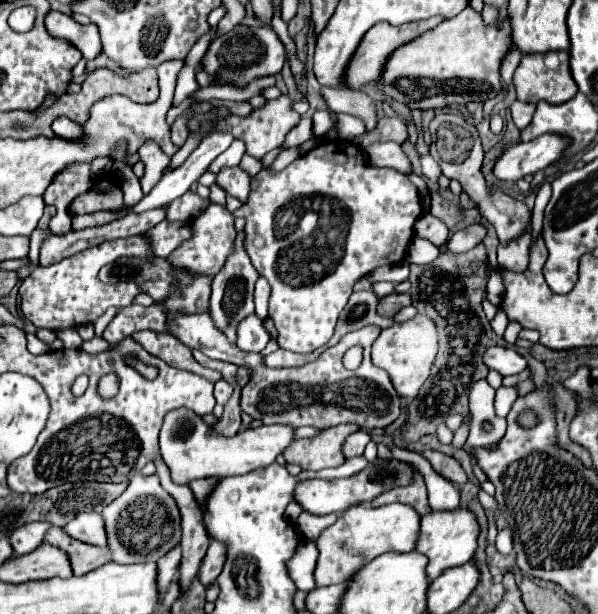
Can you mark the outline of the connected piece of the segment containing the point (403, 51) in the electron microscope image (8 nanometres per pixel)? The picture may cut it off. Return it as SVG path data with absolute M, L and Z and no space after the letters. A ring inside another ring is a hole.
M465 8L435 30L425 32L417 40L397 48L383 72L383 90L387 96L407 104L409 108L447 108L453 104L487 102L501 92L501 60L513 44L511 18L501 24L483 24L483 16L473 8ZM427 78L427 80L421 80ZM473 80L473 82L457 82Z

